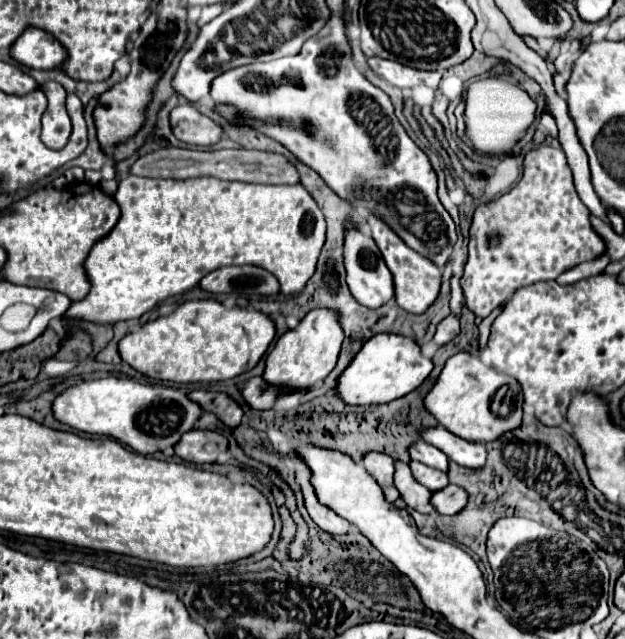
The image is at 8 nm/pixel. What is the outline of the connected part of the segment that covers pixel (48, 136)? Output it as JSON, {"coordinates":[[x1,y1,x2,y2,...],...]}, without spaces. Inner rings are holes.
{"coordinates":[[48,82,42,86,48,96,48,112,42,116,42,140,48,148,64,148,72,131,65,101,67,92,58,82]]}

